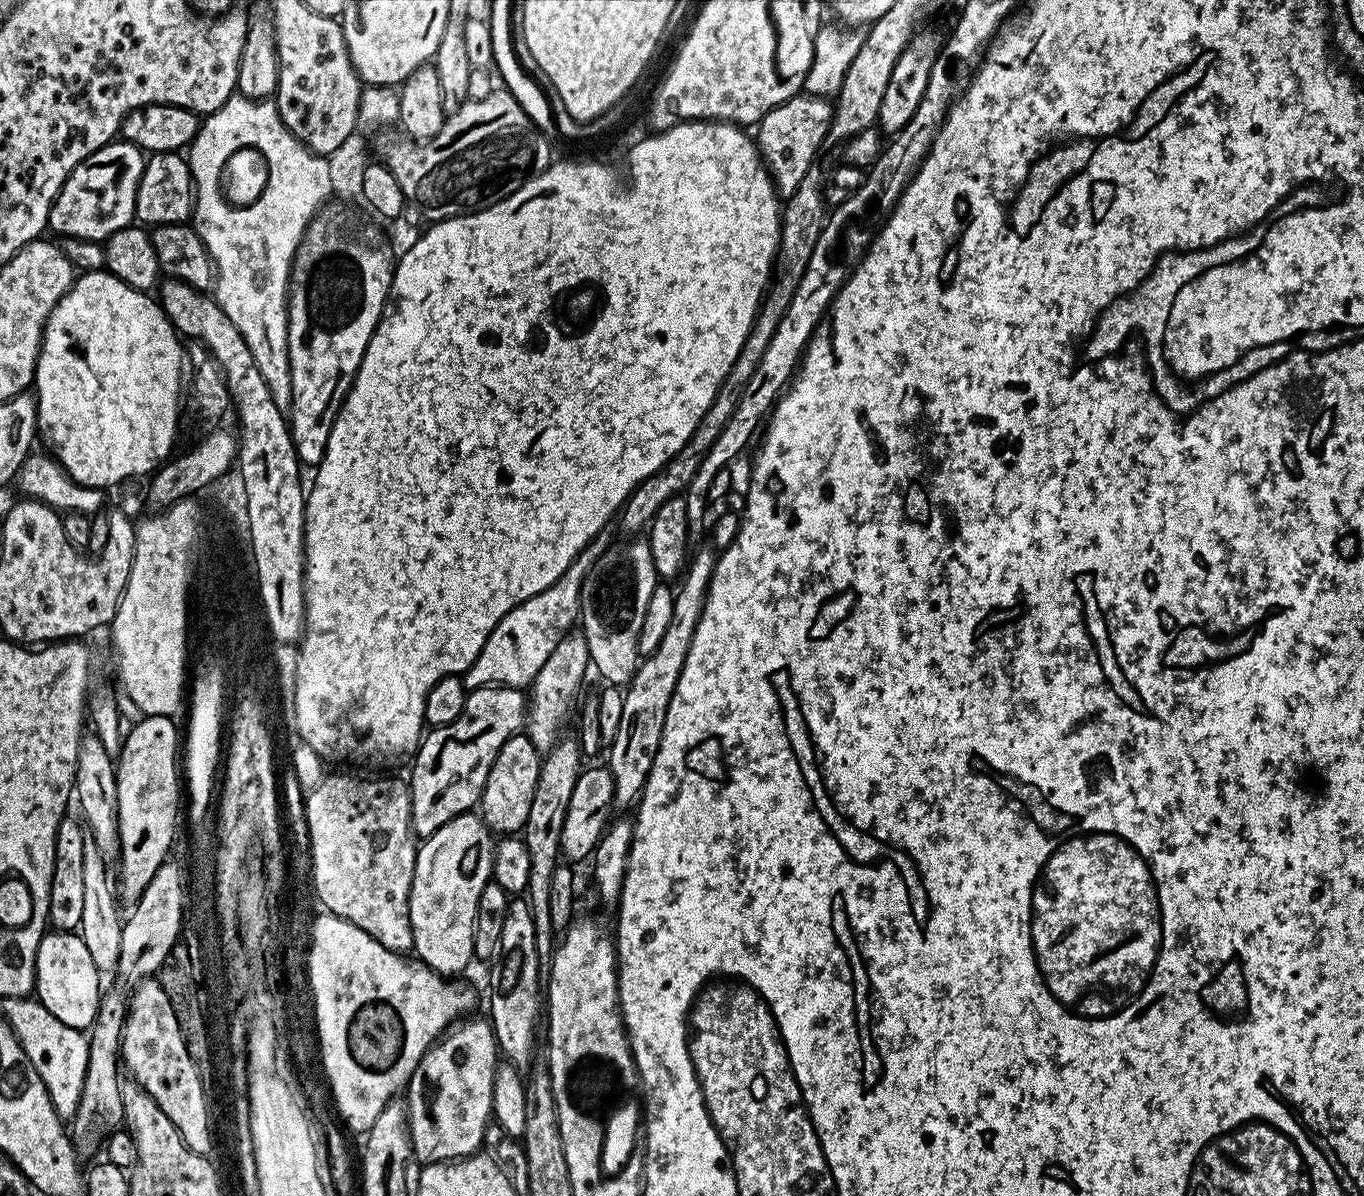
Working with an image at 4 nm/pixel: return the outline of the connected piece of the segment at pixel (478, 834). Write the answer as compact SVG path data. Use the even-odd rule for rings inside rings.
M475 811L450 818L442 830L434 830L416 849L414 878L410 886L410 930L412 946L421 964L433 968L441 976L456 978L468 963L473 963L474 930L478 914L478 898L492 880L492 863L496 846L494 833Z

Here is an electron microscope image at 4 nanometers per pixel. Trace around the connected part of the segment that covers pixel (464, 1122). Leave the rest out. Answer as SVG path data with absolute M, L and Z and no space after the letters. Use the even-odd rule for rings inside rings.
M476 1018L451 1027L436 1041L408 1080L408 1129L412 1151L421 1165L477 1155L493 1119L492 1091L500 1051L491 1023L487 1019L472 1019Z

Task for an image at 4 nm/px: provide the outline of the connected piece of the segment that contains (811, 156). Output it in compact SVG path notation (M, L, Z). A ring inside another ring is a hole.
M801 94L774 106L774 110L767 112L755 125L756 147L760 149L760 157L781 197L794 194L802 178L806 178L806 170L817 163L816 151L819 153L824 147L828 125L832 123L832 110L833 105L825 97Z

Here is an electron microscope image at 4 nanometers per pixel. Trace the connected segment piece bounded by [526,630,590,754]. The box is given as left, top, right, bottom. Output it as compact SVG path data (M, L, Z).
M583 631L567 632L562 638L562 642L558 642L558 646L554 646L550 658L546 658L542 670L538 670L538 674L530 685L530 695L527 697L526 734L537 752L541 754L549 752L557 740L561 739L563 732L560 731L563 730L568 715L571 712L573 715L572 703L575 702L576 695L578 695L577 700L581 695L580 683L583 682L587 672L590 672L590 650L586 646Z

